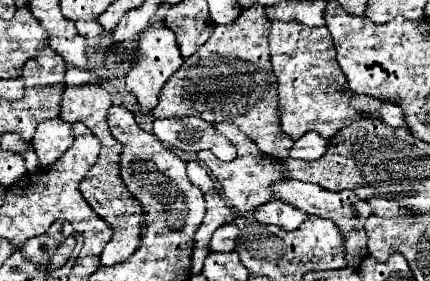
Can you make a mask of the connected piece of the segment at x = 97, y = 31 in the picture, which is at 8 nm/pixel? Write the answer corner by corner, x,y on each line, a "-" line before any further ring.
76,21
76,29
86,39
94,39
94,37
102,35
102,31
104,31
98,21
88,21
88,23
86,21

